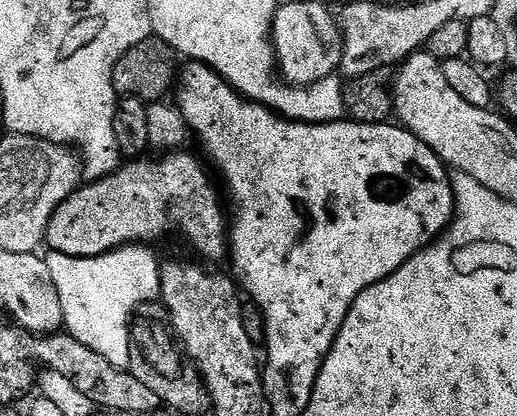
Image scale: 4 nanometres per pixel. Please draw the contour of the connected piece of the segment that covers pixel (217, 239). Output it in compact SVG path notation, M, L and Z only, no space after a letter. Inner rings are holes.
M168 152L157 157L160 158L157 162L128 160L113 174L89 181L89 186L81 185L58 207L50 220L46 239L49 251L71 258L93 258L109 254L119 246L153 244L152 242L166 237L167 234L181 234L201 254L201 259L209 258L216 262L223 254L225 257L230 250L230 222L226 217L226 202L222 197L221 187L212 183L212 178L208 175L209 167L199 157L196 159L188 153Z

